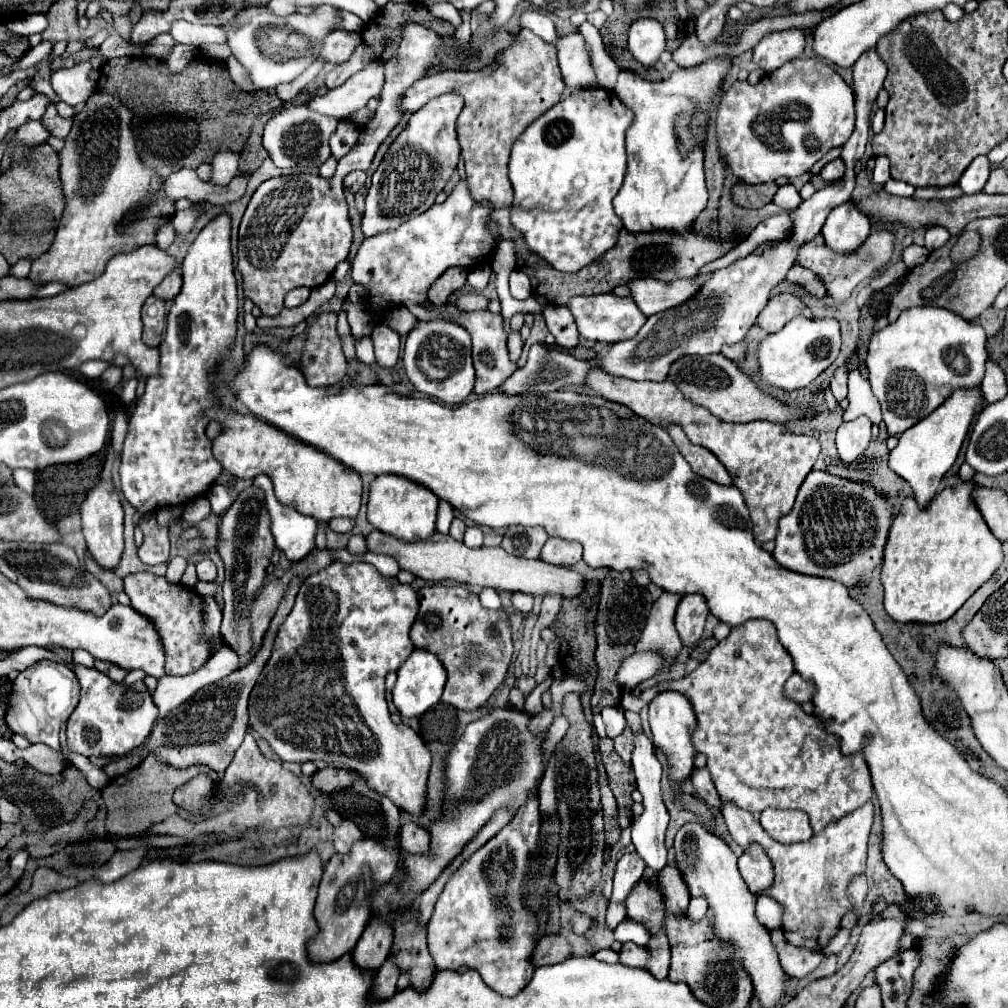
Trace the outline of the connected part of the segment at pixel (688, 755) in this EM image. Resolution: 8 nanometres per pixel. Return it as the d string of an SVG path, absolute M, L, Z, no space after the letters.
M674 690L658 692L650 700L648 706L650 706L648 718L650 718L650 728L652 728L652 740L658 748L664 750L664 754L668 758L670 780L672 782L682 782L694 770L692 760L696 756L696 750L692 746L692 732L694 732L694 726L696 726L696 716L692 712L692 706L688 704L688 700L682 694L676 694Z

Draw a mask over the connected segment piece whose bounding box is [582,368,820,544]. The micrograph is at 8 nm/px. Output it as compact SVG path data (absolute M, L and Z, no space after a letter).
M592 368L592 374L584 380L586 388L594 394L628 406L638 416L650 420L652 424L680 424L692 444L700 444L716 454L716 458L732 474L736 488L744 494L744 502L750 510L754 524L754 538L758 544L770 542L778 534L778 520L782 514L790 514L796 494L812 470L820 444L812 436L792 434L782 424L774 422L752 422L752 424L726 424L720 418L706 412L706 408L684 400L682 392L670 382L634 382L628 378L618 378L604 374L604 370Z

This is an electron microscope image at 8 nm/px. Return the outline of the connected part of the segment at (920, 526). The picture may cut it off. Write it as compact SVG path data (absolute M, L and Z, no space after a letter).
M966 480L944 488L928 508L920 508L914 498L904 498L894 516L888 542L884 548L881 582L884 588L883 605L898 622L944 622L948 620L1000 566L1002 542L988 530L972 494L976 480Z

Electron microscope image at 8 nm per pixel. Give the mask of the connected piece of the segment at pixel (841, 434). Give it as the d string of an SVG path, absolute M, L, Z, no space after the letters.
M860 416L852 422L842 422L838 432L836 432L836 446L838 454L844 462L854 462L856 458L862 456L866 450L872 434L870 434L870 420L866 416Z

